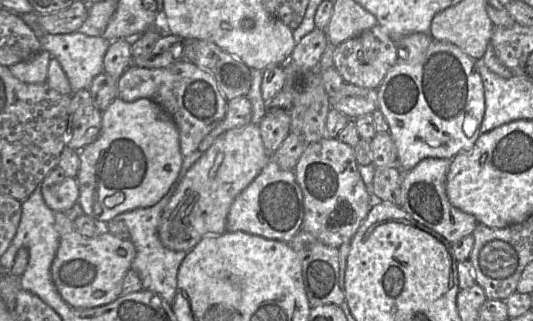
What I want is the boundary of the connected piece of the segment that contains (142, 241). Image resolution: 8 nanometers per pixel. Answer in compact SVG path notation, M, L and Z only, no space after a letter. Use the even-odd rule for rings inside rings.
M196 149L190 155L183 157L182 166L177 179L157 203L146 208L137 208L124 212L116 218L116 220L126 223L130 233L129 239L136 249L136 255L133 259L131 269L139 275L144 289L161 296L170 305L174 303L177 296L178 272L187 253L170 251L162 245L158 236L159 221L164 207L175 193L179 183L189 168L201 157L201 155L202 152L199 149Z

